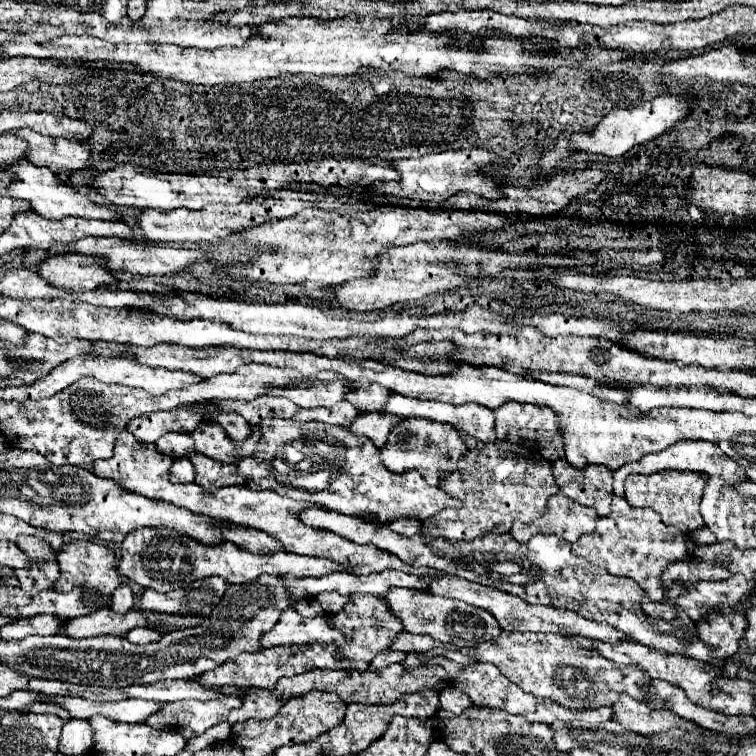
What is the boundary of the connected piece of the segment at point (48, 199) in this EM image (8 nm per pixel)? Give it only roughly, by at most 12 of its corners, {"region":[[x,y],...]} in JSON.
{"region":[[20,159],[6,193],[46,219],[112,219],[50,169]]}

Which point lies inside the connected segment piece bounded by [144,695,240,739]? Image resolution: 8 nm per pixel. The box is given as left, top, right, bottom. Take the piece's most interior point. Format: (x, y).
(190, 719)

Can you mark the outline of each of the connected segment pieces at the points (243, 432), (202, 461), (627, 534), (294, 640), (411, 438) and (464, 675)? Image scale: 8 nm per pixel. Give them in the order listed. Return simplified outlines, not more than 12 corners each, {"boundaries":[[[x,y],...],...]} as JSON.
{"boundaries":[[[216,415],[230,437],[244,439],[250,425],[240,415]],[[194,453],[194,482],[206,493],[244,485],[236,465]],[[614,497],[572,553],[632,577],[662,601],[664,565],[686,557],[678,529]],[[294,607],[262,633],[264,647],[310,641],[344,645],[348,639],[330,627],[326,615],[302,617]],[[402,419],[380,449],[392,473],[430,485],[468,449],[452,425]],[[413,652],[403,666],[440,665],[474,705],[530,721],[570,721],[572,711],[524,693],[492,663],[426,664]]]}

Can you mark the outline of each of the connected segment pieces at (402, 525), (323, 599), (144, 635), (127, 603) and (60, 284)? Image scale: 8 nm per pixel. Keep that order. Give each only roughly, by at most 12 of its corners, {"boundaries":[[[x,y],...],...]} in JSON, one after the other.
{"boundaries":[[[416,519],[390,523],[390,529],[414,537],[422,523]],[[322,593],[314,599],[330,615],[340,613],[350,597]],[[134,627],[124,639],[136,645],[158,641],[162,635],[150,627]],[[121,583],[112,595],[112,611],[124,615],[134,607],[131,587]],[[50,255],[36,273],[56,289],[84,293],[118,281],[96,259]]]}

